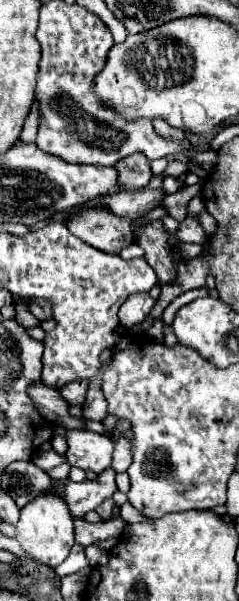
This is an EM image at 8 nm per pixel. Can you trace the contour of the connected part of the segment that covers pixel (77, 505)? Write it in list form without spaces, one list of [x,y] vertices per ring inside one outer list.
[[[106,470],[104,474],[98,474],[96,480],[84,480],[84,482],[66,482],[62,498],[68,504],[68,510],[74,518],[84,518],[90,510],[96,510],[96,506],[112,496],[112,490],[116,490],[114,484],[116,472]]]

